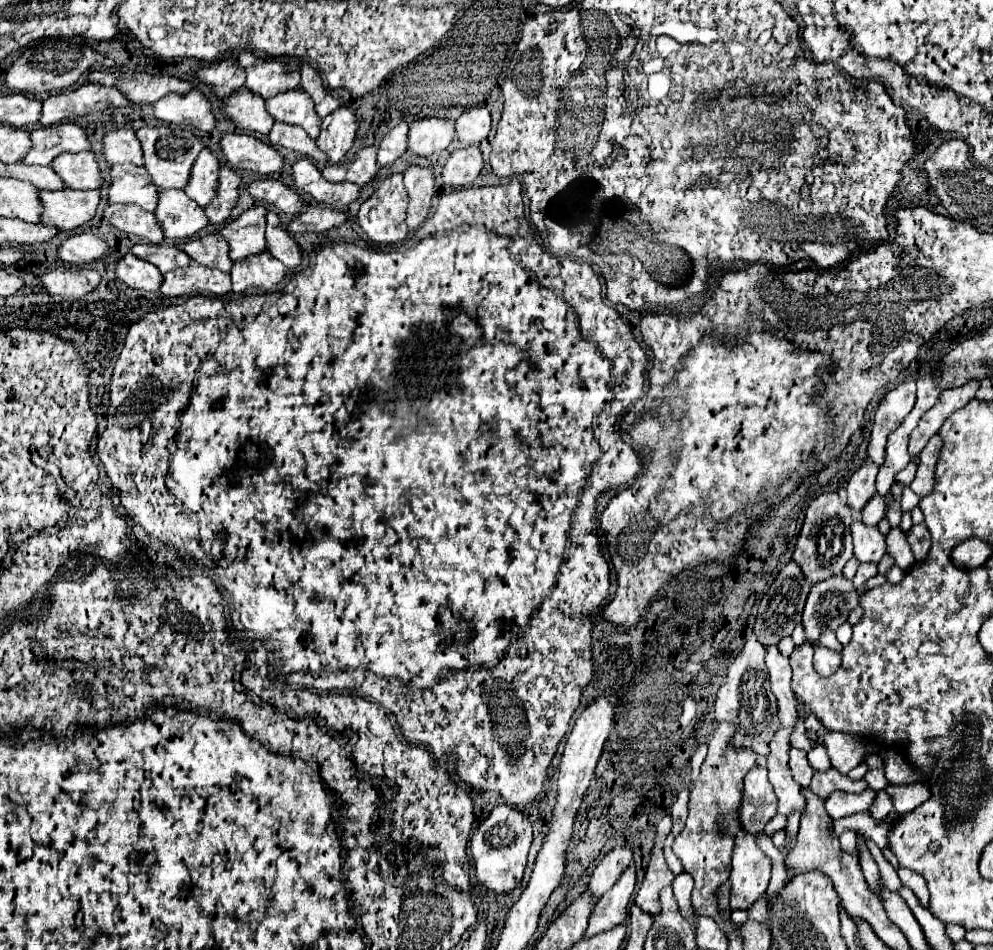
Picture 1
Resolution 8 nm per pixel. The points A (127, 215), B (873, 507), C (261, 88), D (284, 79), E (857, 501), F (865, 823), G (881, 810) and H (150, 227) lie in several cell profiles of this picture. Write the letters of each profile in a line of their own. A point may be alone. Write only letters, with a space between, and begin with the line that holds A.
A H
B
C D
E
F
G

